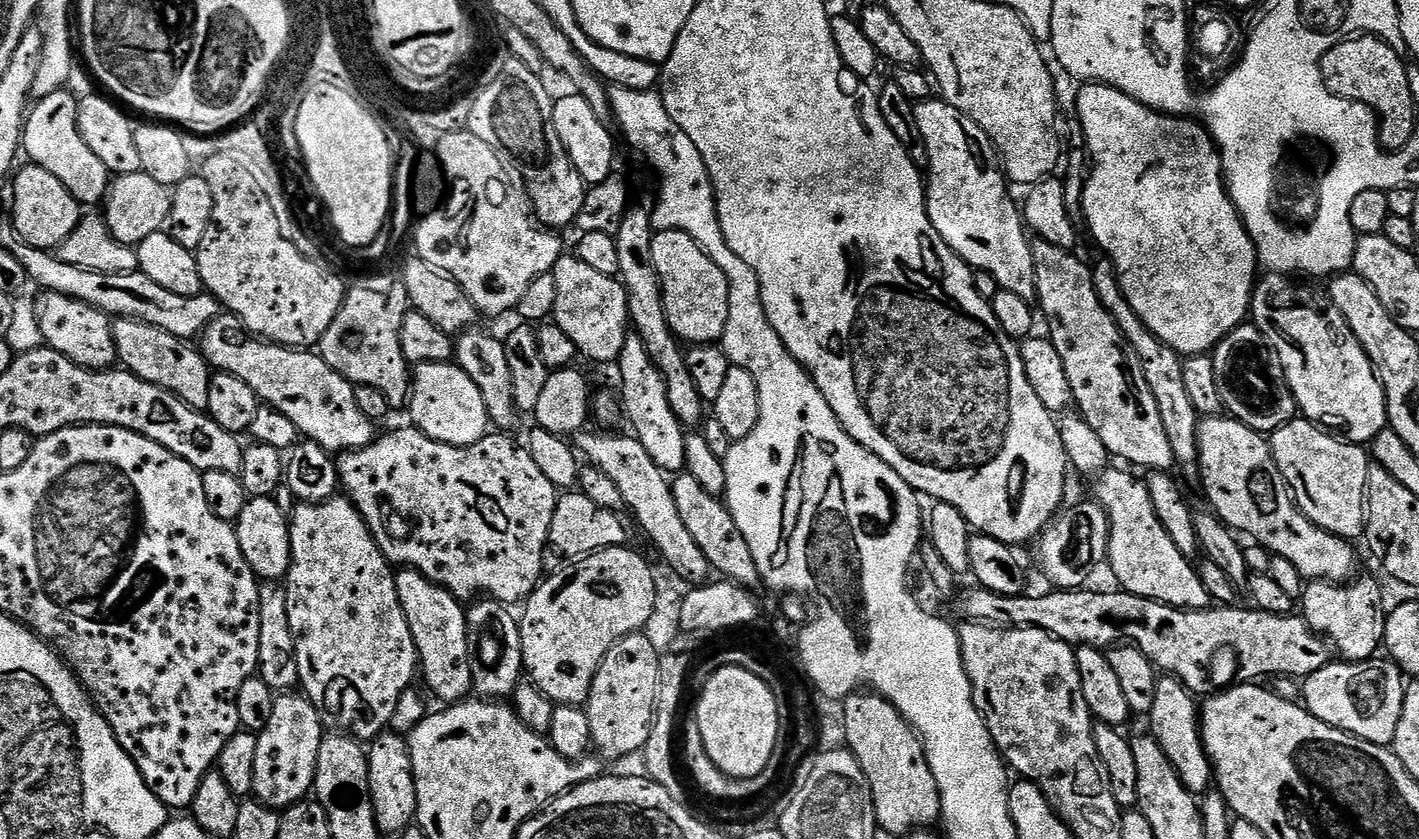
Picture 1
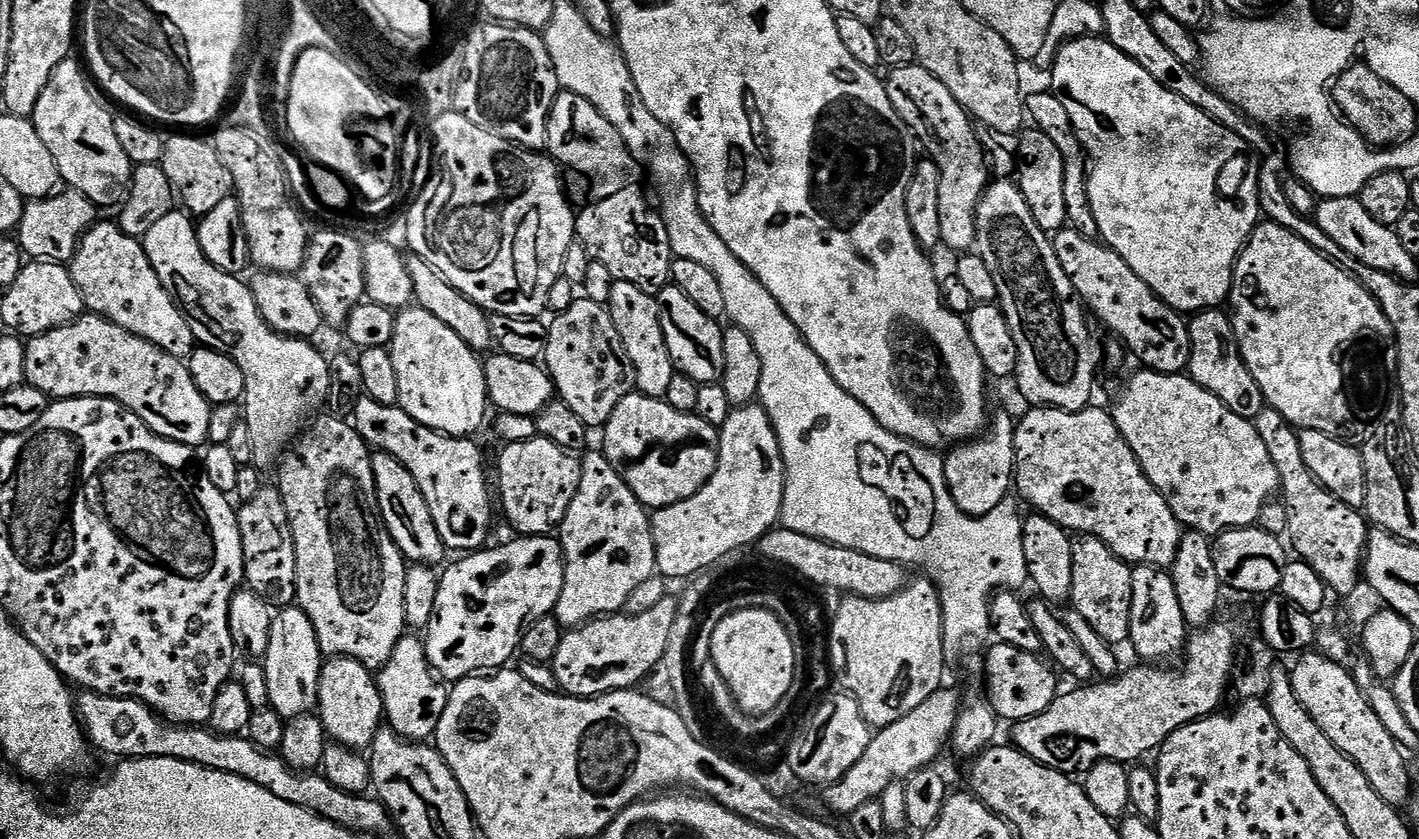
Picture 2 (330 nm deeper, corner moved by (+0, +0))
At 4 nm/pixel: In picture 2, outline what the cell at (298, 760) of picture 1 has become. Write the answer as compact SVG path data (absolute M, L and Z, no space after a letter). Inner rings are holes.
M300 607L281 608L273 615L270 626L270 646L262 663L266 670L266 687L270 690L270 698L268 699L270 708L277 712L283 721L287 722L298 718L299 715L311 713L317 707L322 653L318 646L318 638L314 634L314 626Z

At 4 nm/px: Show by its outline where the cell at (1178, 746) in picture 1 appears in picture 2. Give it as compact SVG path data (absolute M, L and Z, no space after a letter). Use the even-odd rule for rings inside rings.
M1141 564L1133 567L1132 570L1132 609L1130 610L1130 648L1133 648L1138 655L1141 656L1141 661L1144 662L1164 662L1167 656L1172 656L1176 651L1183 649L1186 644L1186 625L1184 623L1184 615L1182 614L1182 606L1178 606L1178 594L1176 593L1176 584L1173 582L1171 575L1163 568L1154 568L1151 564Z

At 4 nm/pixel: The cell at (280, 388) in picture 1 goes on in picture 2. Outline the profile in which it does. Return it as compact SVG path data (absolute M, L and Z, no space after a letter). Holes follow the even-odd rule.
M365 395L360 397L360 401L356 407L354 413L354 427L356 431L360 433L360 437L363 438L369 449L385 452L394 458L398 458L398 462L402 462L402 466L406 466L406 470L410 470L410 474L414 474L414 482L418 486L418 490L422 490L422 494L426 498L426 506L430 506L430 514L438 526L438 534L442 538L445 549L452 550L452 548L457 548L457 550L460 551L460 554L471 554L477 550L483 549L485 545L489 543L488 535L492 532L492 500L494 504L494 496L493 493L492 496L488 493L488 476L484 473L484 456L480 453L479 446L475 444L475 439L445 436L442 432L435 432L433 428L422 426L414 418L410 418L410 414L406 414L403 408L399 406L394 408L391 408L390 406L382 406L382 402L374 402L370 397Z

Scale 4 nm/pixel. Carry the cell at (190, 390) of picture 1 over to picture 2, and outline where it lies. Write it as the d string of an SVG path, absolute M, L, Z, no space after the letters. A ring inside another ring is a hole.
M119 223L93 224L80 240L80 247L76 249L76 255L70 261L70 271L84 299L84 307L89 313L111 320L112 323L122 326L122 330L158 346L163 352L179 360L187 361L196 351L198 345L184 313L180 311L180 305L162 286L158 274L150 266L143 243L137 237L126 235Z

